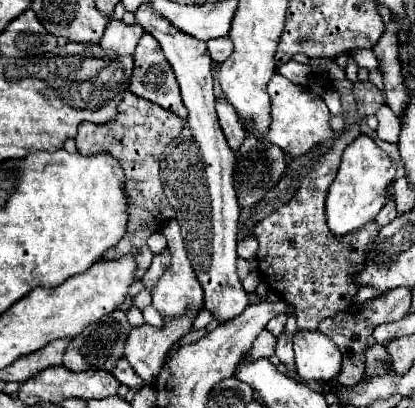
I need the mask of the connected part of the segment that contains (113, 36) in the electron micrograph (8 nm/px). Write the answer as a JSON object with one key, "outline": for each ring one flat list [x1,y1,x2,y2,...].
{"outline":[[110,20,110,24,106,26,106,32,100,40,100,46,104,50,112,50,118,56,122,54,132,54,140,36,142,36,142,26,138,24,124,24,122,20]]}

